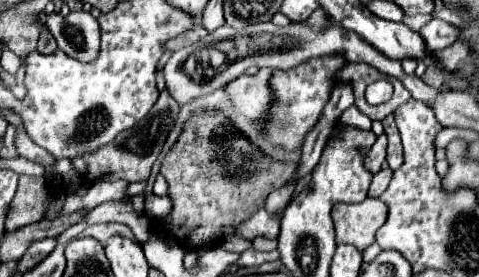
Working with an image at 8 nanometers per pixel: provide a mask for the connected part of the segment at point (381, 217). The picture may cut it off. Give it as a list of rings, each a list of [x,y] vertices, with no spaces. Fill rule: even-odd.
[[[365,199],[355,205],[337,203],[333,207],[333,223],[337,243],[351,243],[359,251],[375,241],[377,229],[387,221],[387,205],[381,199]]]

